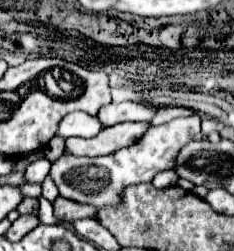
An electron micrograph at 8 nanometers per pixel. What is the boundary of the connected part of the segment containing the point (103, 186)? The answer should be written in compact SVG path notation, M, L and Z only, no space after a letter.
M192 113L190 117L172 119L158 127L148 127L148 131L142 135L140 141L112 155L76 157L76 155L64 153L52 163L50 177L60 189L62 197L78 201L78 203L90 203L100 209L102 205L118 203L124 187L152 181L156 173L164 169L172 169L174 157L178 155L178 151L182 149L182 145L186 145L192 139L200 139L200 115L198 113Z

